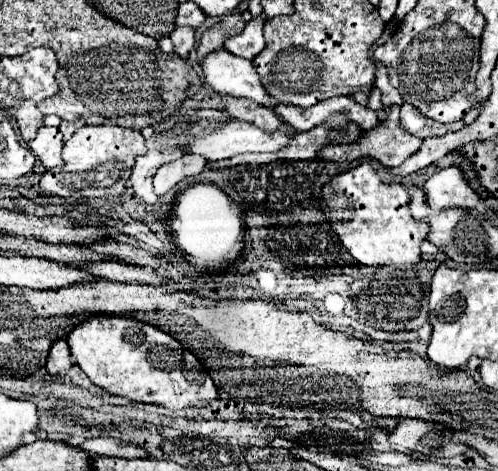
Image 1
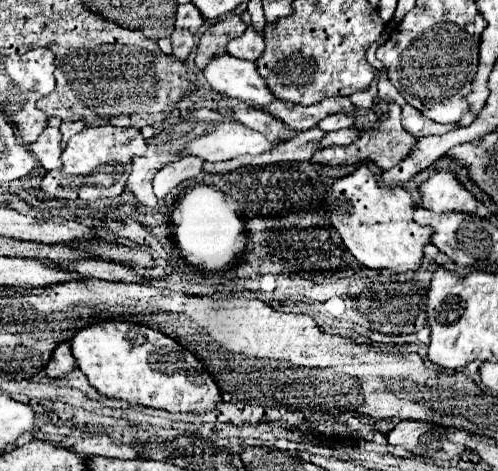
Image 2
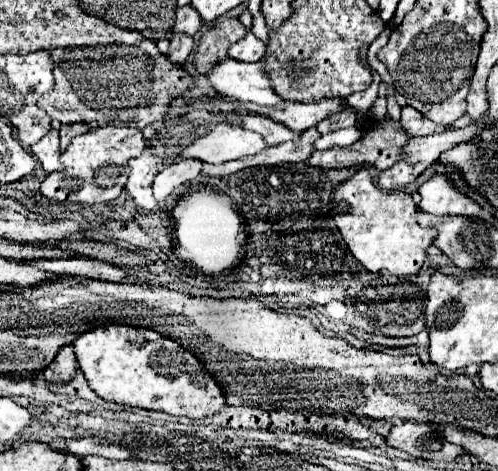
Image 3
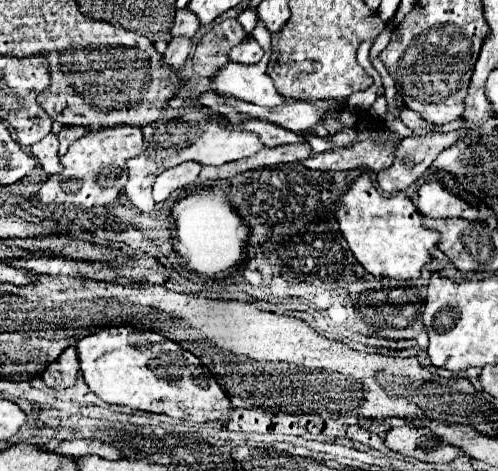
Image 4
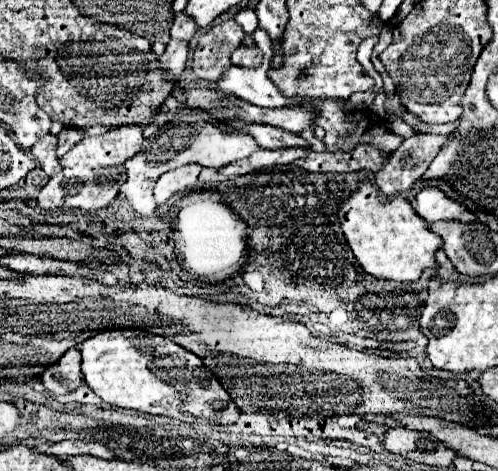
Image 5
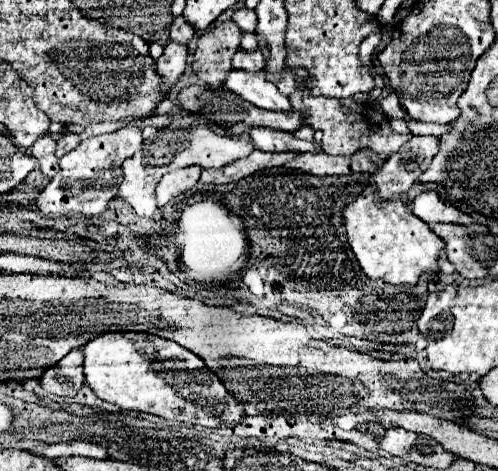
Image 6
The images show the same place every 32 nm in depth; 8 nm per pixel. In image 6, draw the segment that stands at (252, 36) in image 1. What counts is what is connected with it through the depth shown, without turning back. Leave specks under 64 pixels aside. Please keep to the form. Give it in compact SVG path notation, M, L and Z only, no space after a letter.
M238 50L232 58L232 68L242 68L242 70L260 70L264 68L264 56L260 50L254 52L244 52Z

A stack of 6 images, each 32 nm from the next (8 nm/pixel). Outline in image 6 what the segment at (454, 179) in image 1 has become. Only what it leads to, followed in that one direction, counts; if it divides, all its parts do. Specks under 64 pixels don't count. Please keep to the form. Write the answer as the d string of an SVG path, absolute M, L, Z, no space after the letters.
M426 190L426 192L418 194L414 198L414 202L410 204L410 208L420 220L424 220L428 224L434 224L434 222L472 224L474 222L474 218L470 214L462 212L452 202L444 200L436 190Z

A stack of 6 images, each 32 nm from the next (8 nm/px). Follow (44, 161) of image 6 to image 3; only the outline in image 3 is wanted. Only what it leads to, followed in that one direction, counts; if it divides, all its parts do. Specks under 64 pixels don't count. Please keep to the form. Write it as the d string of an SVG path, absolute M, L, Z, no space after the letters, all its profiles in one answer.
M50 128L44 138L30 146L30 152L40 160L42 168L50 174L54 170L62 170L60 164L60 132Z

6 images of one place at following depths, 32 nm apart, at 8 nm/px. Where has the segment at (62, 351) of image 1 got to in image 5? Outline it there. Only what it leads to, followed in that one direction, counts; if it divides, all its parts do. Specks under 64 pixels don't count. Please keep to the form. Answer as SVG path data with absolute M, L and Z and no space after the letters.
M70 348L56 364L50 364L42 374L42 384L54 394L66 394L74 390L80 380L80 352L76 348Z

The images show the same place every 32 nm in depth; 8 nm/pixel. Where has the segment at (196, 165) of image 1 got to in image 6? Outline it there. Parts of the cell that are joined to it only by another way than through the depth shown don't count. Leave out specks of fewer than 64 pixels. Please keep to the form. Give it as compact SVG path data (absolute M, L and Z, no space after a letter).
M192 166L192 168L180 168L176 172L164 174L162 180L156 186L156 202L158 202L158 206L164 206L172 198L194 190L194 186L198 184L198 178L200 178L200 170L202 170L200 166Z

